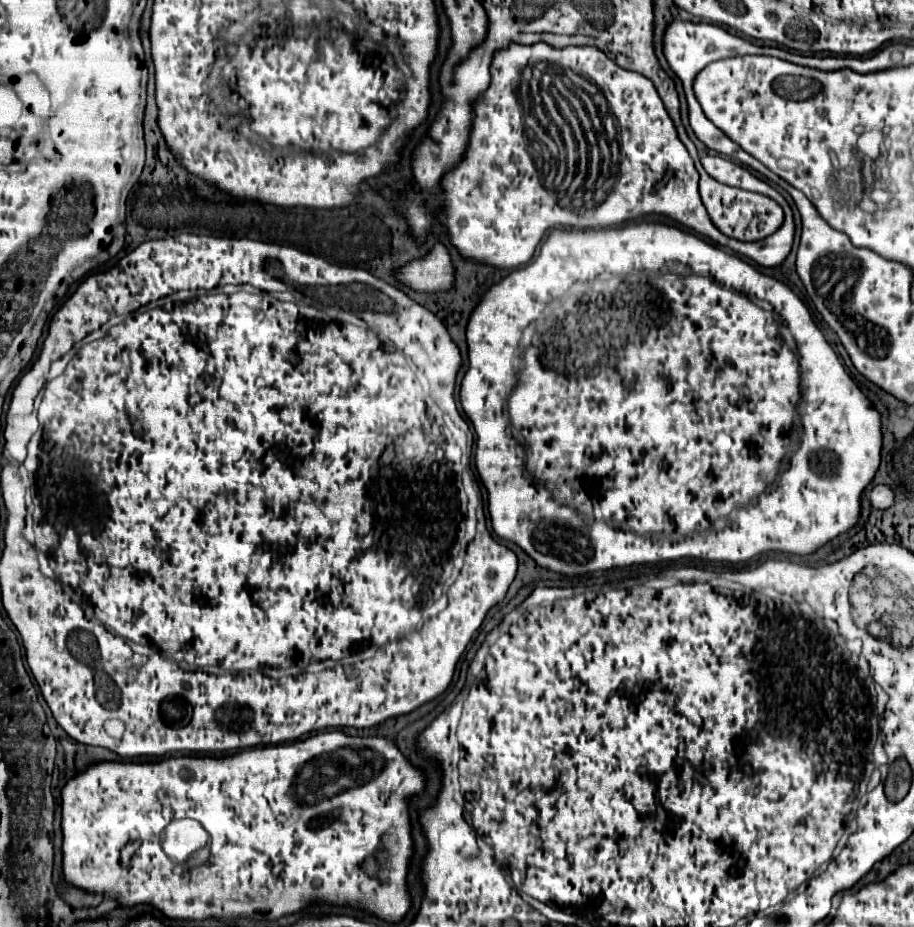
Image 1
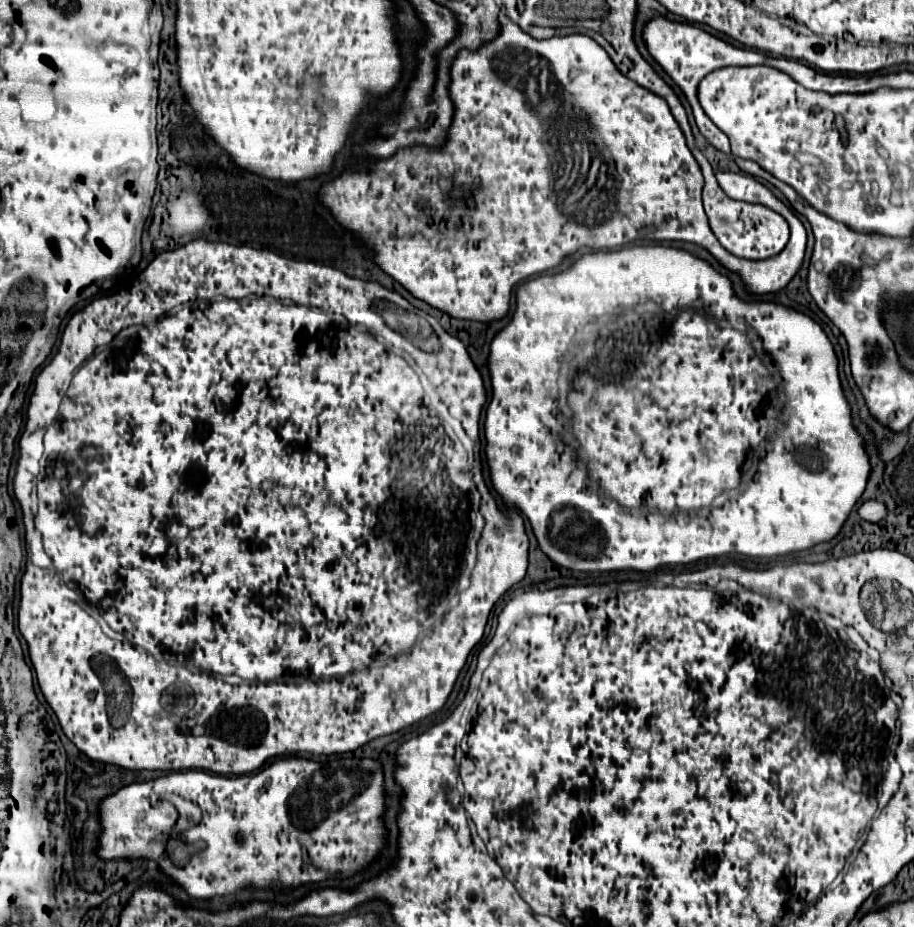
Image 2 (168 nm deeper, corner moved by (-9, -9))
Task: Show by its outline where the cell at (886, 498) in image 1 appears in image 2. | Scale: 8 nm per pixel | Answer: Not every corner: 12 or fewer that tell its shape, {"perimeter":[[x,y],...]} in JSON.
{"perimeter":[[865,501],[859,507],[861,519],[879,523],[887,509],[881,501]]}

